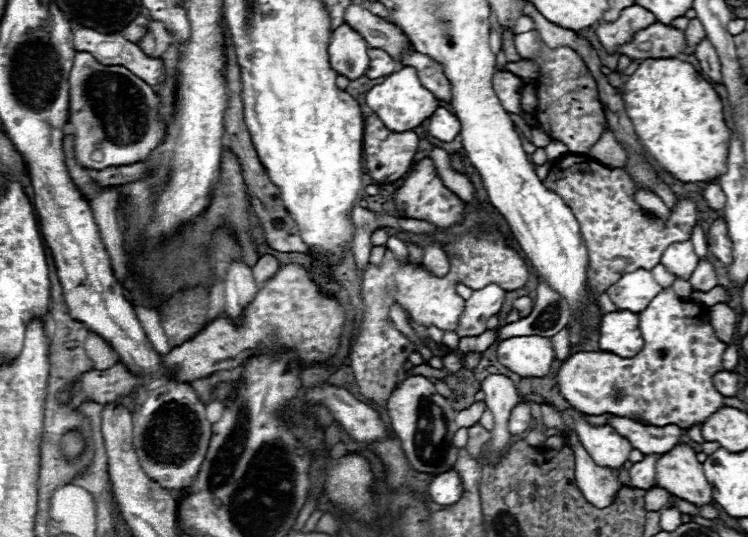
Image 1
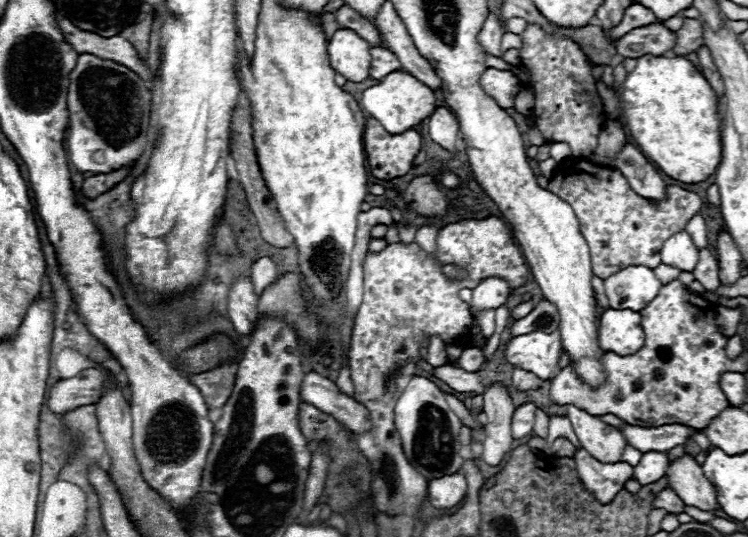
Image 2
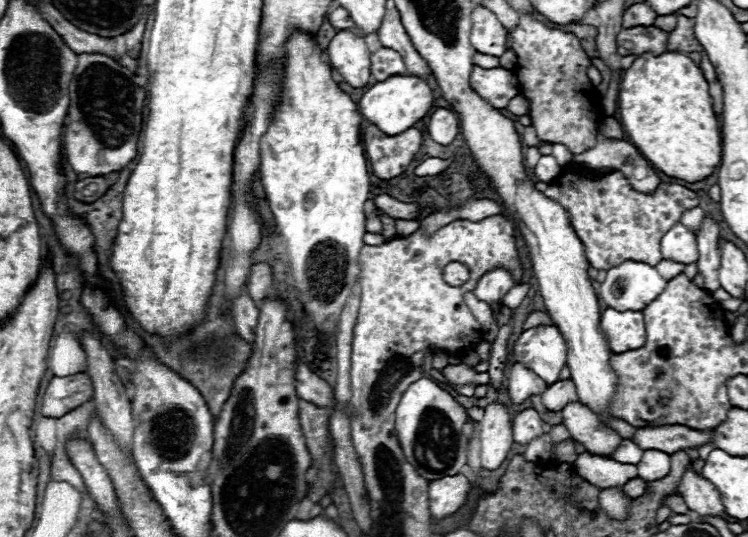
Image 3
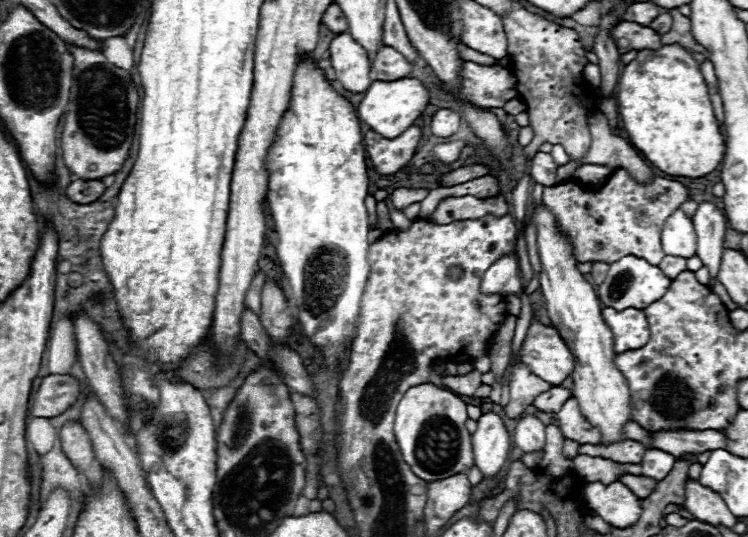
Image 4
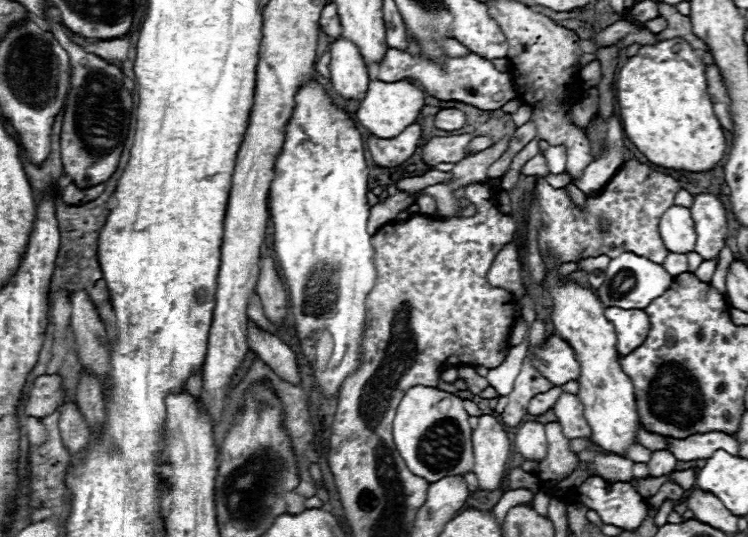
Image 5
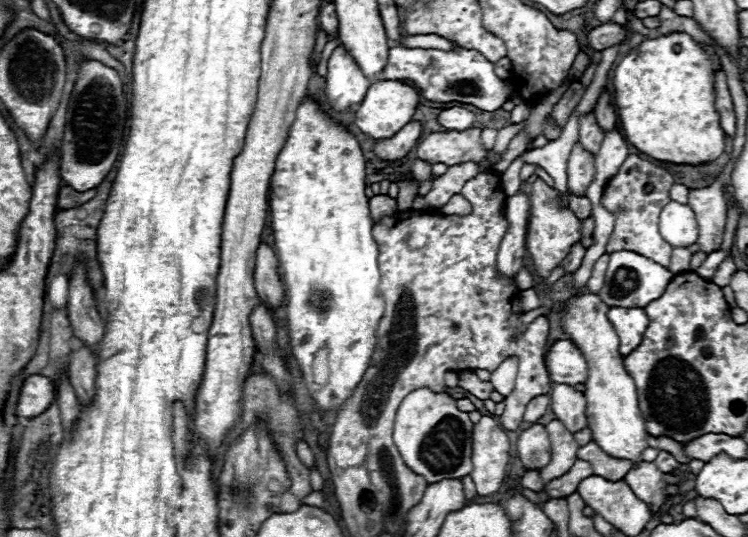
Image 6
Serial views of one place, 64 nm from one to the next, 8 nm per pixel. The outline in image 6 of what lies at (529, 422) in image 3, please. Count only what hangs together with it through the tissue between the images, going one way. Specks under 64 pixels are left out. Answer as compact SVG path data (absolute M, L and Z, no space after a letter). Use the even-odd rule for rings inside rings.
M532 424L530 428L526 428L520 434L516 448L518 448L518 458L528 470L540 470L552 458L550 438L542 424Z

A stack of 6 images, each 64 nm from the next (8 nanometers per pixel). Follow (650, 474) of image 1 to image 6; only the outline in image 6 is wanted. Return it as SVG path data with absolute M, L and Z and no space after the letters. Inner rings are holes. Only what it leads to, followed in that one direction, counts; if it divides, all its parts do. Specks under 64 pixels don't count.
M664 450L658 454L658 458L654 460L654 464L656 464L658 470L662 470L662 472L674 472L674 470L678 468L676 458L674 458L670 452L664 452Z

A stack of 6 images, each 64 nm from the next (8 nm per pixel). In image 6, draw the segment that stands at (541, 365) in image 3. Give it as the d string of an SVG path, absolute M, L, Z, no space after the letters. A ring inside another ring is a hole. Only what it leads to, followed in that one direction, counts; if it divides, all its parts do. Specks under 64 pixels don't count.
M558 340L546 354L546 368L554 382L584 384L588 378L588 364L580 348L572 340Z

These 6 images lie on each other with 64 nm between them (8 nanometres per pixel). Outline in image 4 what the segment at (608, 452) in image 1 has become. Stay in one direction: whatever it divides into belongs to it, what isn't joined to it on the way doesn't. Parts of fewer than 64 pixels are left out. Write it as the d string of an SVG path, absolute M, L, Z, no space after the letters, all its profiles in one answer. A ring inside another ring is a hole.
M574 396L568 398L556 414L558 414L558 422L564 438L576 440L580 444L602 444L600 432L582 416Z

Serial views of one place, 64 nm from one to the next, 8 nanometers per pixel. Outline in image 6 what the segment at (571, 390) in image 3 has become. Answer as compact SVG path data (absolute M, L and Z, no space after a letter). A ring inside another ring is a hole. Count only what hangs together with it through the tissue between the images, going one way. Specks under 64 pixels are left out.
M548 394L536 396L536 398L534 398L534 400L530 400L530 402L528 402L528 406L526 406L526 412L524 412L524 422L534 424L540 416L544 416L544 414L546 414L548 406L550 406L550 396L548 396Z

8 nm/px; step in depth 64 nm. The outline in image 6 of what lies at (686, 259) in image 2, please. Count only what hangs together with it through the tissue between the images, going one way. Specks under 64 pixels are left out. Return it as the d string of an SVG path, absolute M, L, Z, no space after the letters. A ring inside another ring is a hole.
M670 200L660 214L660 234L674 248L694 244L698 240L698 222L694 210L688 204Z

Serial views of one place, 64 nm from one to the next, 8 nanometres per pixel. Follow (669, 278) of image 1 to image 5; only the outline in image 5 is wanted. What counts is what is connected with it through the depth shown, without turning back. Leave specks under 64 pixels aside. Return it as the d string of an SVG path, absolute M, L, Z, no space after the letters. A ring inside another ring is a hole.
M670 252L662 264L666 268L668 274L672 276L678 276L682 272L688 270L688 256L686 254L678 254L678 252Z

